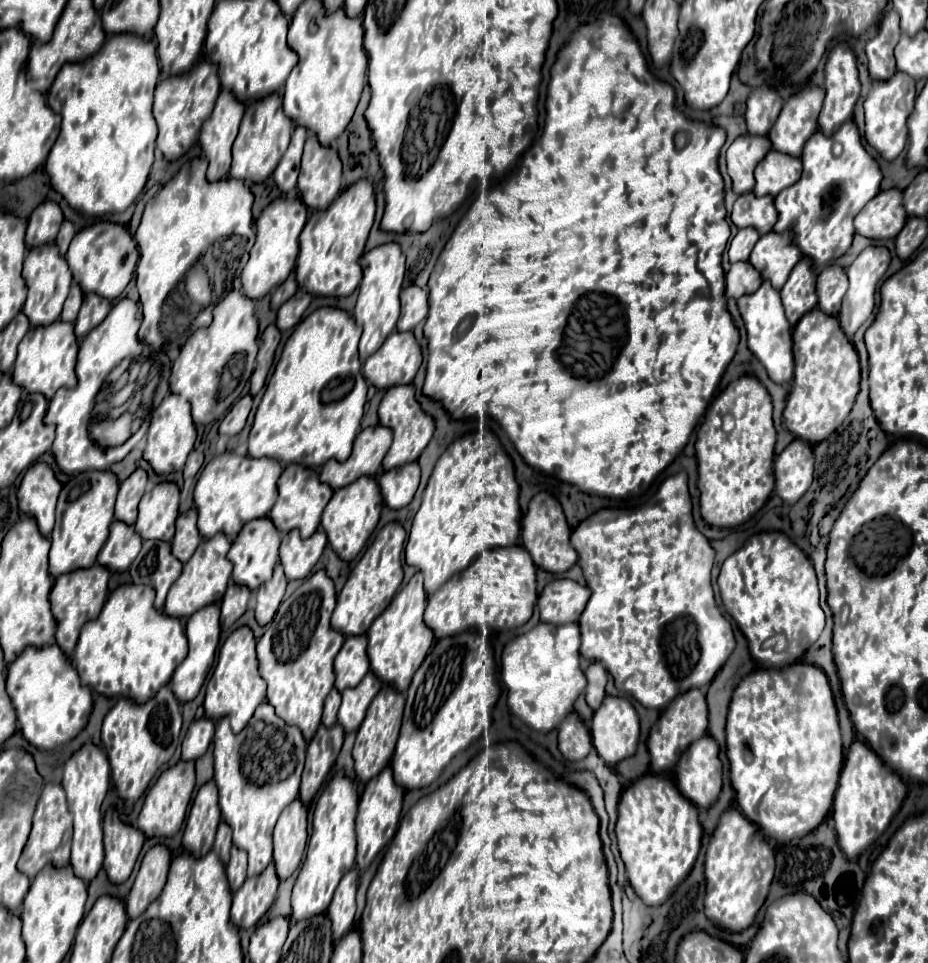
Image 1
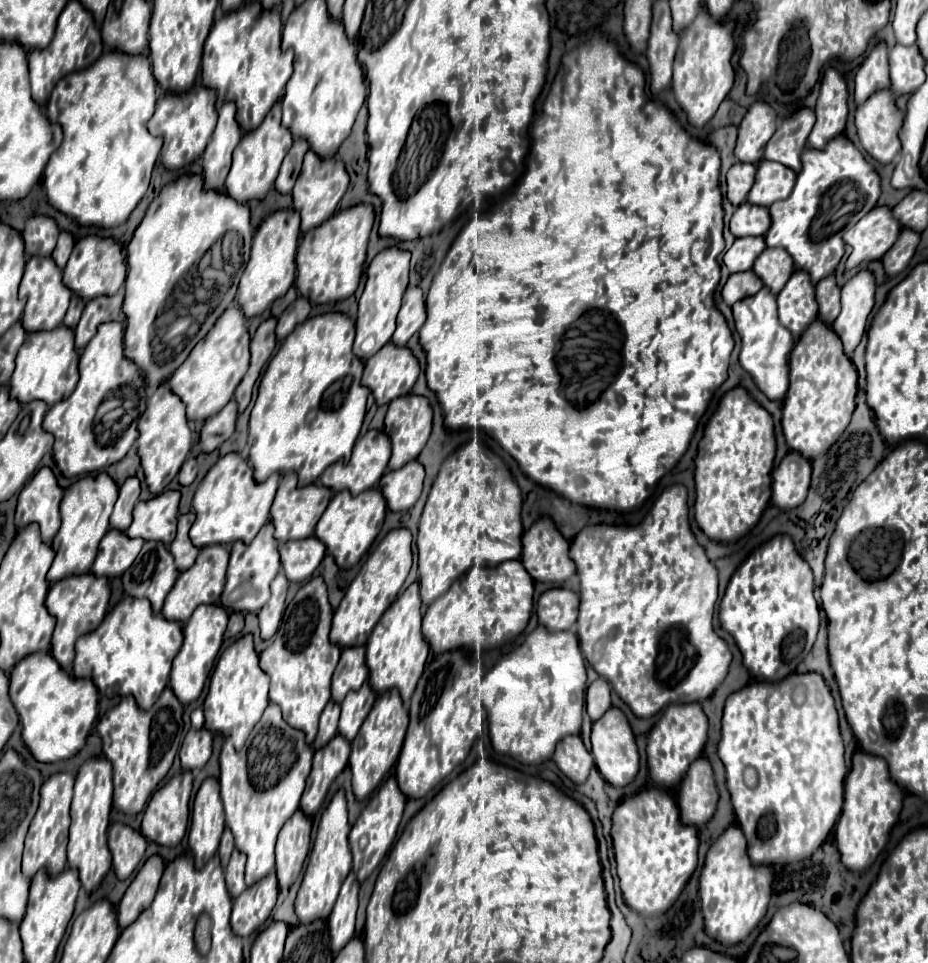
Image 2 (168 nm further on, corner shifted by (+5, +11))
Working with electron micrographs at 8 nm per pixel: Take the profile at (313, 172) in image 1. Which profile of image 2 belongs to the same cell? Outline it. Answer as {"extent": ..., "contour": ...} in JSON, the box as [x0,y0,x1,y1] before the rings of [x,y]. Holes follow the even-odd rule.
{"extent":[293,151,349,233],"contour":[[[309,151],[305,155],[301,175],[297,177],[297,183],[293,187],[293,201],[295,201],[295,211],[301,217],[301,231],[303,233],[311,231],[323,225],[323,221],[327,221],[329,217],[333,217],[335,211],[339,209],[339,201],[345,195],[347,187],[349,187],[349,175],[339,159],[333,157],[329,161],[321,161],[321,157],[315,151]]]}

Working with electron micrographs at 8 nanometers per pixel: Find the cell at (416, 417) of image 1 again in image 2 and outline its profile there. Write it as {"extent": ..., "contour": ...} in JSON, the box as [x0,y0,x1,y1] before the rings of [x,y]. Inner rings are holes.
{"extent":[385,395,433,469],"contour":[[[417,395],[393,399],[385,417],[385,433],[391,439],[393,455],[389,469],[401,469],[405,463],[415,461],[431,435],[433,409],[429,401]]]}

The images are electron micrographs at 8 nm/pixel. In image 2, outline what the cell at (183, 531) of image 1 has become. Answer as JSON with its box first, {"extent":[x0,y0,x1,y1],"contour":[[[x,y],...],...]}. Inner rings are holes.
{"extent":[169,513,199,571],"contour":[[[195,513],[181,515],[177,537],[169,545],[169,551],[175,557],[175,565],[179,571],[187,571],[195,563],[195,557],[199,553],[199,549],[195,549],[195,545],[191,545],[191,539],[189,539],[189,529],[191,529],[193,521],[195,521]]]}

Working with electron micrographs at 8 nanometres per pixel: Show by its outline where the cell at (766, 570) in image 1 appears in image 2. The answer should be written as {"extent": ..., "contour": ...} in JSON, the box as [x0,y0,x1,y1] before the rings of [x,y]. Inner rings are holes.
{"extent":[719,535,819,683],"contour":[[[789,535],[773,537],[747,557],[747,561],[731,577],[719,607],[719,623],[741,649],[743,665],[747,667],[747,671],[751,675],[757,675],[757,679],[775,683],[793,675],[797,671],[797,665],[801,665],[803,659],[809,655],[819,631],[819,621],[819,605],[813,595],[813,573],[803,557],[797,553]]]}

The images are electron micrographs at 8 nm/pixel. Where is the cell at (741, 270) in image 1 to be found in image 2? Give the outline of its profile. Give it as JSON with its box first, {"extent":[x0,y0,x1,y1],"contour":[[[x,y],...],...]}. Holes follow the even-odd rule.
{"extent":[721,271,763,307],"contour":[[[753,271],[735,273],[727,279],[727,283],[721,291],[721,299],[731,307],[735,301],[741,301],[743,297],[753,297],[761,287],[763,287],[763,283]]]}

